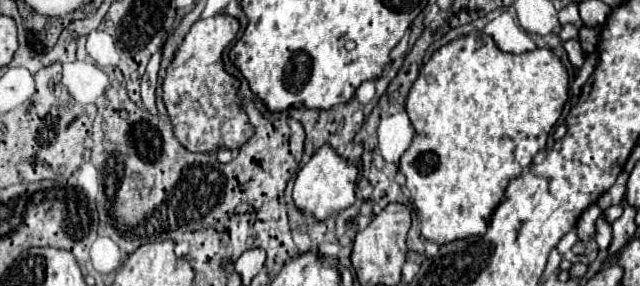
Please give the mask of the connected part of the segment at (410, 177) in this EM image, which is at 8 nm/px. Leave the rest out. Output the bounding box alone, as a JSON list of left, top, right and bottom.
[399,32,567,246]

